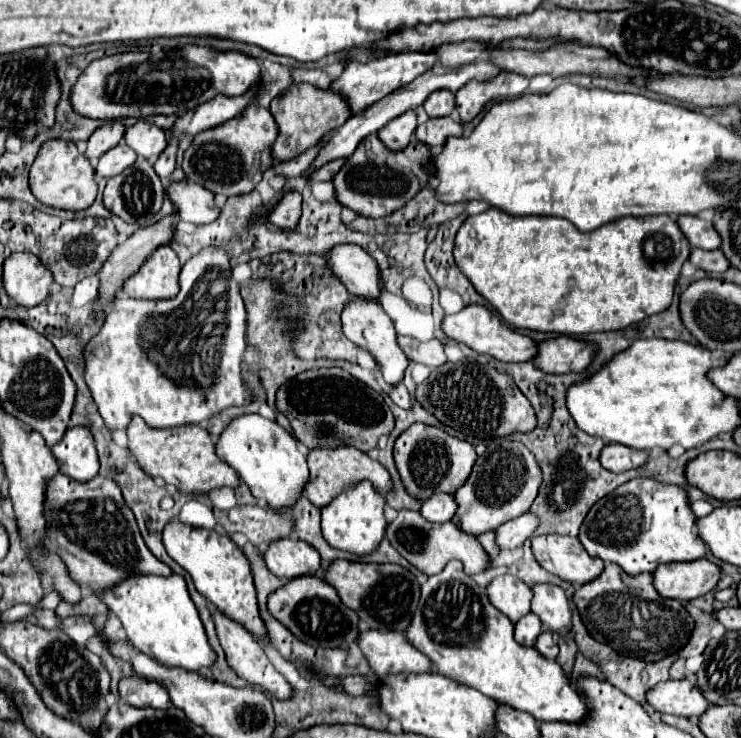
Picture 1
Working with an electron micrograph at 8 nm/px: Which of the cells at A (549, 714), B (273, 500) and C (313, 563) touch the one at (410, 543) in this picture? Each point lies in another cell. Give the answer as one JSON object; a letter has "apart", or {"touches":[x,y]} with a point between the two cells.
{"A":{"touches":[449,562]},"B":"apart","C":"apart"}

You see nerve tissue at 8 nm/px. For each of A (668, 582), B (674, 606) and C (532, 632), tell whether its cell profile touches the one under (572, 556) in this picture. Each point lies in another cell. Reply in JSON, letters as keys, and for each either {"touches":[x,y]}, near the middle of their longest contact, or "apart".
{"A":"apart","B":{"touches":[592,579]},"C":"apart"}

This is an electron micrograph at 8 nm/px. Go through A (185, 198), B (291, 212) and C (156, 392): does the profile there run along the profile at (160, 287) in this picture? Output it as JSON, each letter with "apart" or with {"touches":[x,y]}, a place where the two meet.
{"A":"apart","B":"apart","C":{"touches":[159,298]}}

